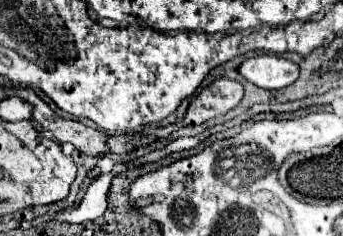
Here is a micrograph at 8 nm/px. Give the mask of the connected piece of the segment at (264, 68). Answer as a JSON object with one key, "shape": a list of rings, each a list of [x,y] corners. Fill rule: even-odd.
{"shape":[[[258,55],[240,65],[240,75],[262,89],[282,89],[298,79],[298,65],[276,55]]]}

